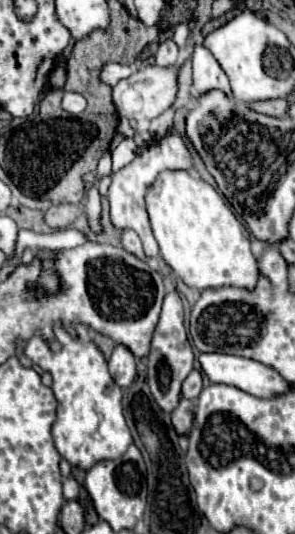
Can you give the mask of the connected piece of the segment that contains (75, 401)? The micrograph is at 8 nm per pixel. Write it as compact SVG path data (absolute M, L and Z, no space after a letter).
M60 324L54 326L56 340L62 344L60 352L52 352L42 338L32 338L28 340L24 354L54 378L52 390L60 406L58 420L52 426L52 436L58 452L72 466L90 470L96 462L120 458L132 444L132 434L122 416L122 392L110 378L102 352L90 340L90 330L82 324L76 324L74 328L78 332L78 340L74 340Z

